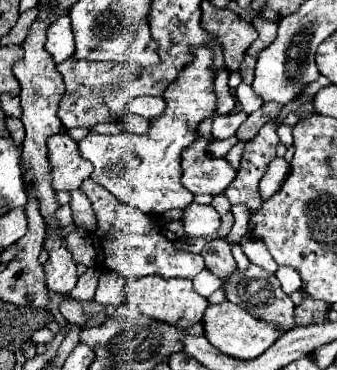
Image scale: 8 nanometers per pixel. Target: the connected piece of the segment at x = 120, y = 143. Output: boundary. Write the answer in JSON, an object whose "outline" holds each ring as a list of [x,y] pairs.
{"outline":[[[211,45],[191,47],[191,53],[193,61],[185,65],[179,77],[165,89],[165,109],[159,117],[151,119],[145,135],[101,135],[89,131],[77,143],[81,155],[95,167],[91,179],[119,201],[135,205],[147,215],[161,215],[169,209],[185,209],[193,201],[193,195],[181,185],[181,151],[195,143],[199,123],[215,117],[215,71]]]}

